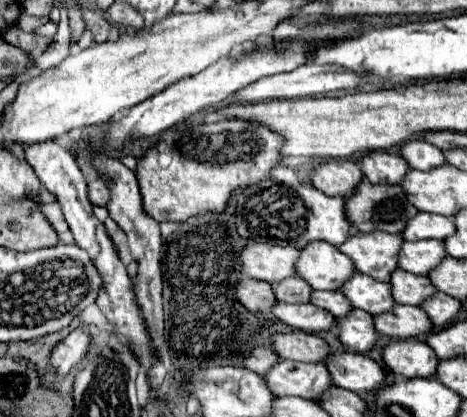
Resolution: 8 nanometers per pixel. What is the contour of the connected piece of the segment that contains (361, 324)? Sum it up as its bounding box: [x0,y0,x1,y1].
[336,310,376,352]

